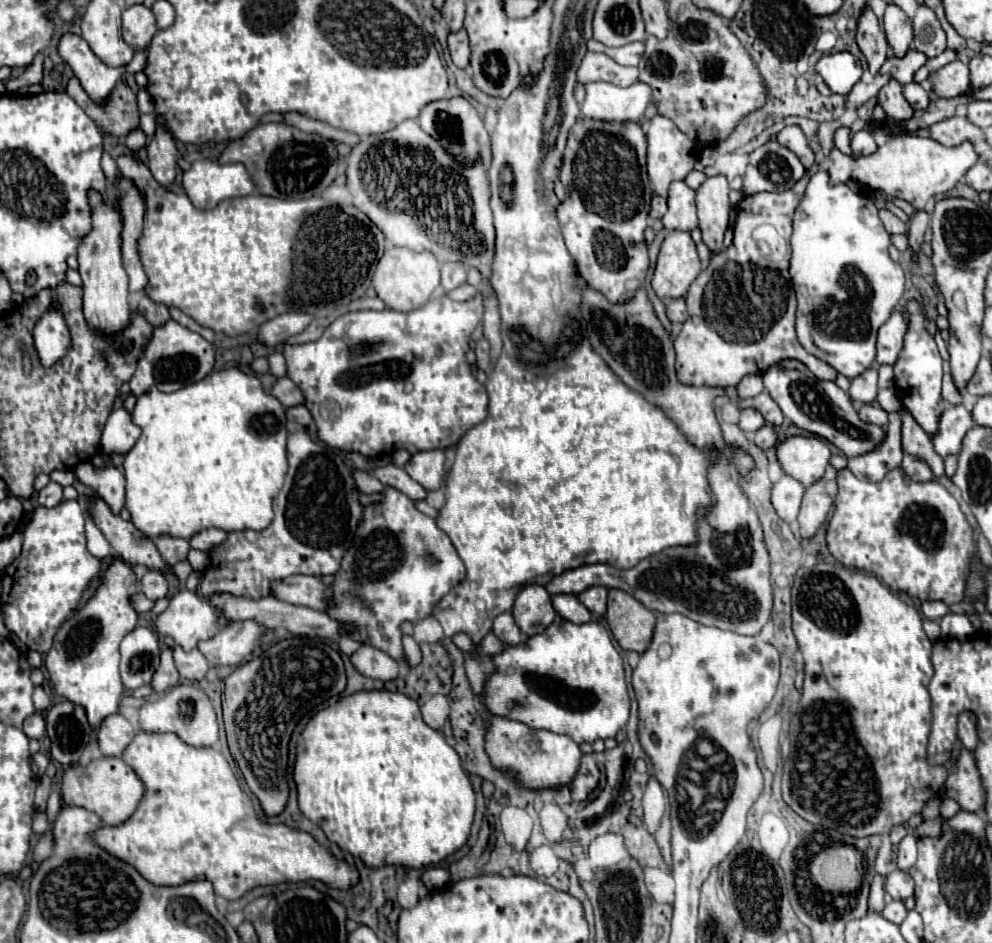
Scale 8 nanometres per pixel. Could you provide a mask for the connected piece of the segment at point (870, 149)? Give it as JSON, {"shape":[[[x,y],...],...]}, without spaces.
{"shape":[[[858,131],[852,137],[852,151],[854,155],[872,155],[878,149],[870,131]]]}

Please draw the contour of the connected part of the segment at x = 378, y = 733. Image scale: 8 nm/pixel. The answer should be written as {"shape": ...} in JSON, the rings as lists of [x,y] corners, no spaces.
{"shape":[[[378,691],[378,693],[354,693],[350,697],[340,699],[338,703],[318,711],[310,723],[304,727],[304,745],[298,747],[296,755],[296,767],[294,767],[294,779],[298,785],[298,805],[300,811],[314,823],[322,827],[326,837],[336,843],[340,849],[352,853],[354,857],[362,859],[366,867],[378,869],[382,865],[396,865],[396,867],[412,867],[412,869],[424,869],[430,865],[438,865],[442,859],[448,855],[456,853],[470,835],[470,827],[474,821],[474,789],[468,779],[468,775],[462,769],[460,757],[454,747],[450,747],[444,741],[444,735],[432,727],[428,727],[420,715],[420,707],[414,699],[402,695],[402,693],[392,693],[392,691]]]}

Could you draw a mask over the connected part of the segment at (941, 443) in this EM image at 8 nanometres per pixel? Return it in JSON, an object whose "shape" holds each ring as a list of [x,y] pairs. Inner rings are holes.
{"shape":[[[956,405],[942,413],[940,417],[940,429],[932,437],[934,449],[938,455],[958,455],[962,449],[962,439],[968,429],[972,429],[976,423],[972,419],[972,413],[964,405]]]}

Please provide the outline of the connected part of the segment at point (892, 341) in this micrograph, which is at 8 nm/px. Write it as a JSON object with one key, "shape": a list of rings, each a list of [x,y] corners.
{"shape":[[[894,311],[890,319],[878,329],[878,357],[876,357],[878,363],[894,365],[898,353],[902,351],[906,325],[908,321],[904,319],[904,315]]]}

